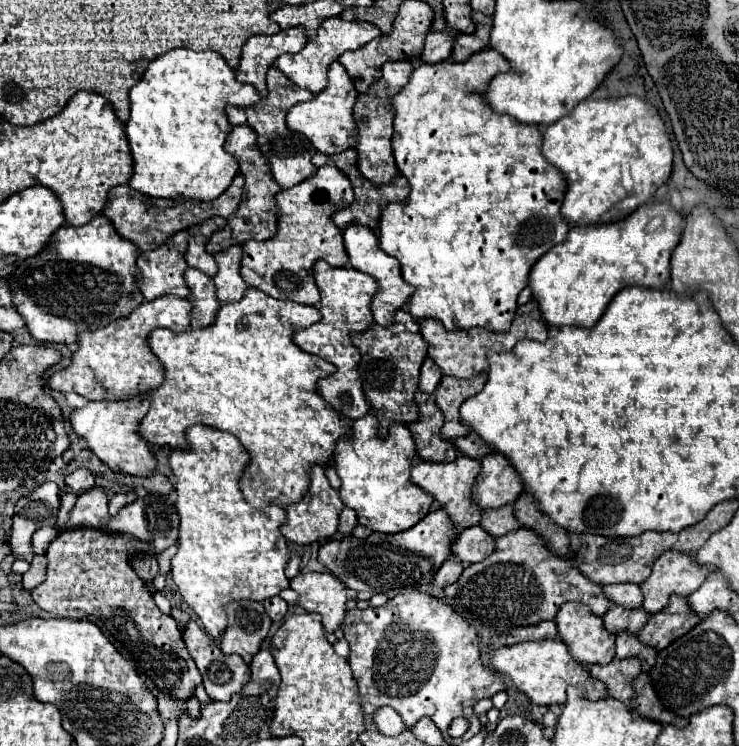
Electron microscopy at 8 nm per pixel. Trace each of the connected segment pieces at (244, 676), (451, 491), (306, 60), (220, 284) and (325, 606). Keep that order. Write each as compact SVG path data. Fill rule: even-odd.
M190 621L186 625L184 641L186 641L186 647L188 647L192 659L196 661L196 665L202 673L204 687L206 687L206 693L210 695L210 699L228 701L234 693L240 693L242 687L250 681L250 667L242 661L242 657L240 655L224 655L220 651L220 647L208 637L208 633L196 625L196 621Z
M466 455L450 461L450 463L430 463L430 461L420 461L414 465L412 469L412 481L422 487L424 491L428 491L442 509L446 509L450 513L450 519L454 521L456 527L466 529L472 525L480 523L482 517L482 509L474 503L472 499L472 485L480 473L482 465L478 459L470 459Z
M330 17L326 19L320 29L318 29L318 39L310 39L306 43L306 47L296 53L296 55L282 55L276 61L276 67L286 73L286 77L290 77L290 81L294 81L298 87L308 89L312 93L320 93L326 89L328 85L328 69L330 65L346 51L356 51L360 47L364 47L366 43L370 43L372 39L380 37L382 31L376 25L364 23L364 21L346 21L342 17Z
M230 247L222 253L214 255L218 263L218 275L214 277L216 293L220 303L234 303L240 301L248 289L248 283L240 275L240 261L242 261L242 247Z
M304 573L290 581L300 595L298 605L310 613L320 613L328 633L334 633L346 615L346 587L332 573Z

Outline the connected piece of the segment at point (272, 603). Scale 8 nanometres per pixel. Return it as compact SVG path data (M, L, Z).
M270 597L264 601L264 609L268 613L268 617L272 619L272 623L282 623L282 619L286 617L288 613L288 605L284 599L280 597Z

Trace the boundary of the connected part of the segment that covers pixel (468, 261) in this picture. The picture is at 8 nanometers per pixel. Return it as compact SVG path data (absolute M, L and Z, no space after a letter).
M484 49L478 55L470 57L468 61L462 63L454 63L454 61L440 61L440 63L420 63L408 85L402 87L402 91L398 95L394 95L392 103L396 107L396 117L394 117L394 137L392 137L392 149L394 149L394 157L396 157L396 165L400 169L400 173L408 179L410 183L410 195L406 199L406 203L390 203L386 209L382 209L382 221L380 221L380 247L396 257L402 265L402 275L404 281L408 281L410 285L416 287L416 293L410 297L410 301L404 305L404 309L416 317L416 319L424 319L424 317L434 317L440 319L442 325L446 329L472 329L472 327L484 327L490 331L506 331L510 329L510 323L516 315L516 299L520 295L520 291L524 287L528 287L528 275L532 265L554 245L562 243L570 231L570 225L566 223L566 219L560 213L562 207L562 199L566 193L566 179L562 177L562 173L550 165L544 157L542 157L542 131L540 125L518 125L518 121L514 121L514 117L506 117L502 113L492 111L492 107L482 99L482 91L488 89L490 81L498 75L498 73L506 73L510 71L510 63L494 49Z

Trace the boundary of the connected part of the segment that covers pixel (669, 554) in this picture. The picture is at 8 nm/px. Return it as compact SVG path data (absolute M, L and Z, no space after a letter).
M666 551L654 563L652 575L640 585L644 593L642 607L648 613L658 613L670 603L670 595L678 593L688 597L694 593L706 579L712 567L696 563L694 553Z

